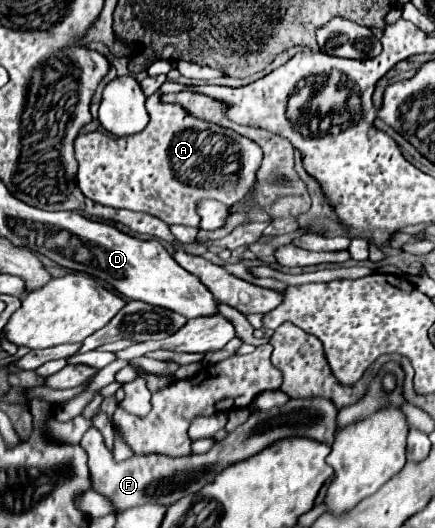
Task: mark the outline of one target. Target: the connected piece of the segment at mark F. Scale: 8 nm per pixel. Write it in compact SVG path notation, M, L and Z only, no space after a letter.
M294 398L294 400L288 400L284 406L252 412L244 424L240 424L234 432L230 432L222 442L216 442L206 454L200 454L200 456L190 454L182 458L166 458L162 454L144 454L144 456L132 456L126 462L114 462L112 452L106 448L102 434L96 428L92 428L92 422L86 418L74 418L66 424L60 424L54 418L54 426L50 426L50 430L54 430L54 438L70 444L74 442L78 444L80 438L84 436L80 444L88 454L88 466L92 472L94 490L110 498L120 510L126 510L140 504L170 506L172 502L178 502L188 494L196 494L204 486L212 484L214 478L224 468L258 454L260 450L264 450L266 446L270 446L280 438L306 436L316 442L332 444L338 430L336 418L338 418L338 408L326 398Z

